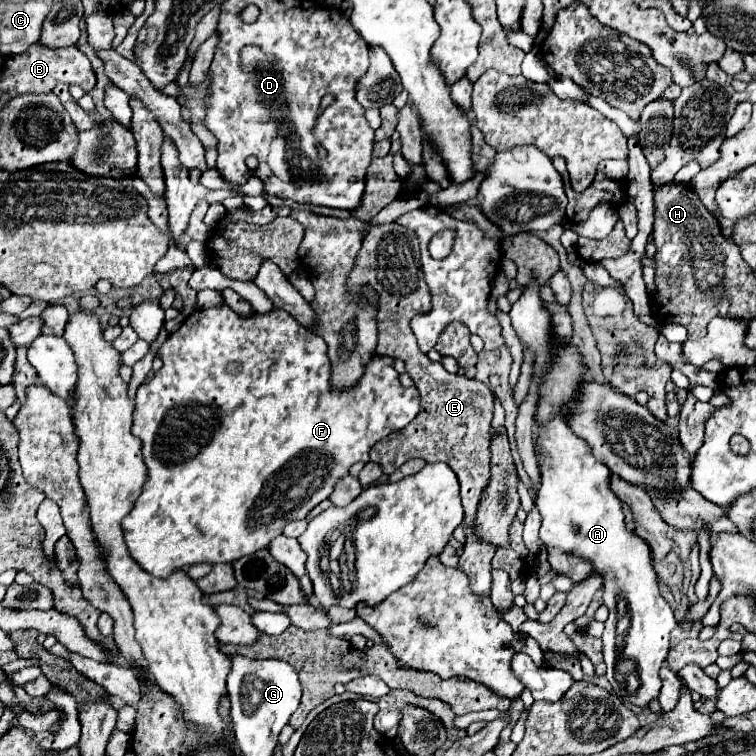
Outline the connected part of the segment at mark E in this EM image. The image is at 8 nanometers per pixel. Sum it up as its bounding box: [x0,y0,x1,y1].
[349,222,495,596]

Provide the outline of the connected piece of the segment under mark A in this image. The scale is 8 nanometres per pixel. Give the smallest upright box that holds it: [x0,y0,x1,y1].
[511,276,679,706]

